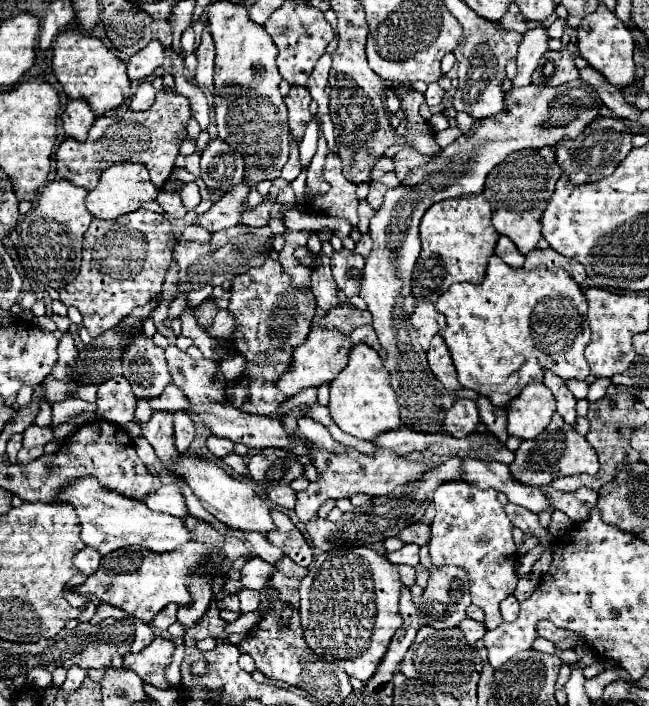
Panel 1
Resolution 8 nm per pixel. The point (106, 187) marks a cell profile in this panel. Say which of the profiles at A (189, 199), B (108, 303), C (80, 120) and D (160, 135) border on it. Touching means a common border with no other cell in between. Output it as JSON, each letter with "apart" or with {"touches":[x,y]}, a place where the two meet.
{"A":"apart","B":{"touches":[118,217]},"C":"apart","D":{"touches":[128,162]}}

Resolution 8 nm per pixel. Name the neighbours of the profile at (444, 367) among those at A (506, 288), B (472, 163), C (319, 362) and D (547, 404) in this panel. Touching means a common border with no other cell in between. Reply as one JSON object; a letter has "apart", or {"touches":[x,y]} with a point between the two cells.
{"A":{"touches":[451,359]},"B":{"touches":[435,375]},"C":"apart","D":"apart"}

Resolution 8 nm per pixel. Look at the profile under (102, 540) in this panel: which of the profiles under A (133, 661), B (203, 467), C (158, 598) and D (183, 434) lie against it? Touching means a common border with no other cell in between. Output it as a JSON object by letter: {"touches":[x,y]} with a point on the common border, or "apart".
{"A":"apart","B":"apart","C":{"touches":[147,548]},"D":"apart"}

